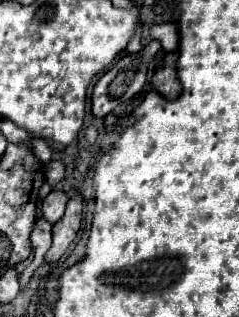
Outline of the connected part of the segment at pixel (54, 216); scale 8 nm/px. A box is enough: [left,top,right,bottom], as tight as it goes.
[41,191,67,223]

